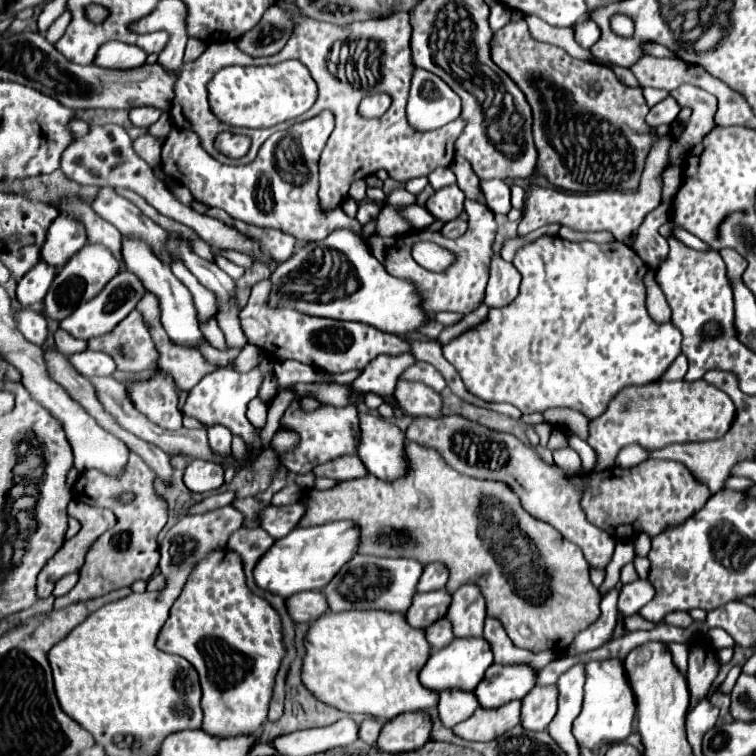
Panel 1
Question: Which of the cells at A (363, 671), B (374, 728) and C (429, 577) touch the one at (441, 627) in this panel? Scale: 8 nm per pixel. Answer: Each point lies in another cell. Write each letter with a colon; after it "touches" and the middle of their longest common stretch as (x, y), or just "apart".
A: touches (427, 640)
B: apart
C: apart

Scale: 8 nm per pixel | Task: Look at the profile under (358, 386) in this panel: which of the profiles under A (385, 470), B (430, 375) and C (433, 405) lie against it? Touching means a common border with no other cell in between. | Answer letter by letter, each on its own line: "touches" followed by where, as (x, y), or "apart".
A: apart
B: touches (406, 369)
C: touches (393, 386)

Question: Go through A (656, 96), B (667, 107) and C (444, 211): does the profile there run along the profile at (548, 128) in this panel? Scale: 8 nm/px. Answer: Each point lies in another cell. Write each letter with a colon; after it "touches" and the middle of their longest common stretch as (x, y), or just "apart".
A: touches (644, 98)
B: touches (646, 122)
C: apart

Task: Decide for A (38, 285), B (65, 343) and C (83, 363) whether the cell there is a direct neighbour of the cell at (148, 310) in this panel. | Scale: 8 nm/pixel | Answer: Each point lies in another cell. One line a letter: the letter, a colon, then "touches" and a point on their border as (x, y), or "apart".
A: apart
B: apart
C: apart

